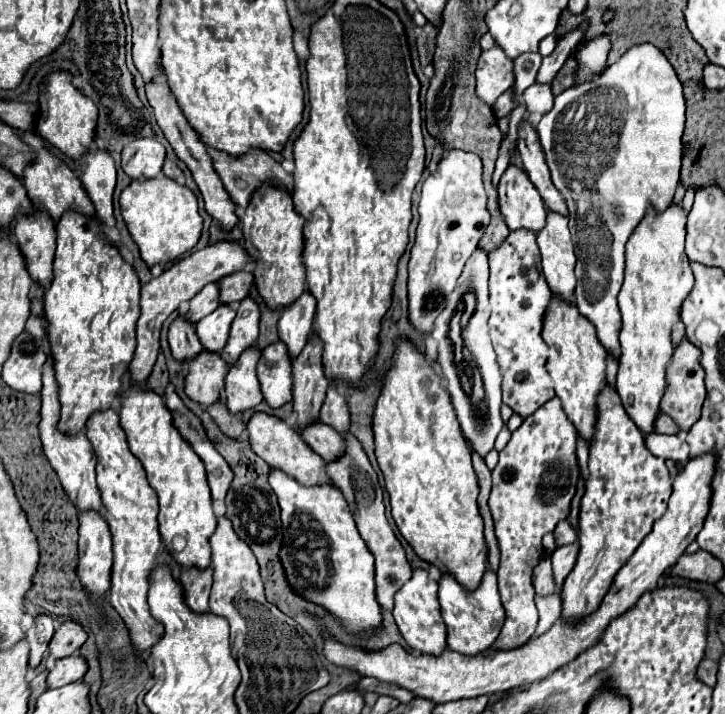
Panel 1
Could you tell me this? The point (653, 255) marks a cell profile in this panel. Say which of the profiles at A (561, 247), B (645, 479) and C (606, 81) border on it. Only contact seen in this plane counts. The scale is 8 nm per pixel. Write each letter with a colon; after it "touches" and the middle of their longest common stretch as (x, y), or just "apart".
A: apart
B: touches (626, 412)
C: touches (624, 268)

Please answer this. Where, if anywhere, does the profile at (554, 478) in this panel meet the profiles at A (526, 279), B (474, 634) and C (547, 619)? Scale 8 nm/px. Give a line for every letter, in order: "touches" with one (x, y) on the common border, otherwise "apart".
A: touches (539, 407)
B: touches (502, 607)
C: touches (537, 616)

